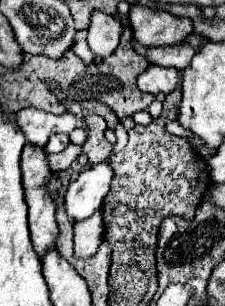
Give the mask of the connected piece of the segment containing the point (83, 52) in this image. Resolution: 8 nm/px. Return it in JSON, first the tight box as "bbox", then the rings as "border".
{"bbox":[71,31,101,65],"border":[[[79,31],[79,33],[77,33],[77,41],[75,41],[75,45],[72,46],[71,50],[75,51],[75,55],[83,61],[83,65],[95,65],[95,63],[101,61],[101,59],[97,59],[97,57],[91,53],[91,49],[87,47],[85,31]]]}

